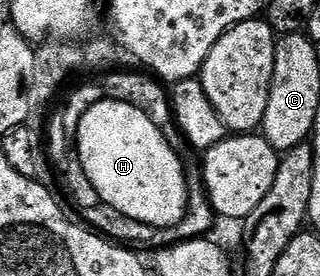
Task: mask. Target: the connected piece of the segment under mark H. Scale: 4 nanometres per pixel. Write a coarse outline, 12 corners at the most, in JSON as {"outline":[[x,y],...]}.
{"outline":[[101,100],[74,150],[104,206],[157,230],[188,206],[176,146]]}

